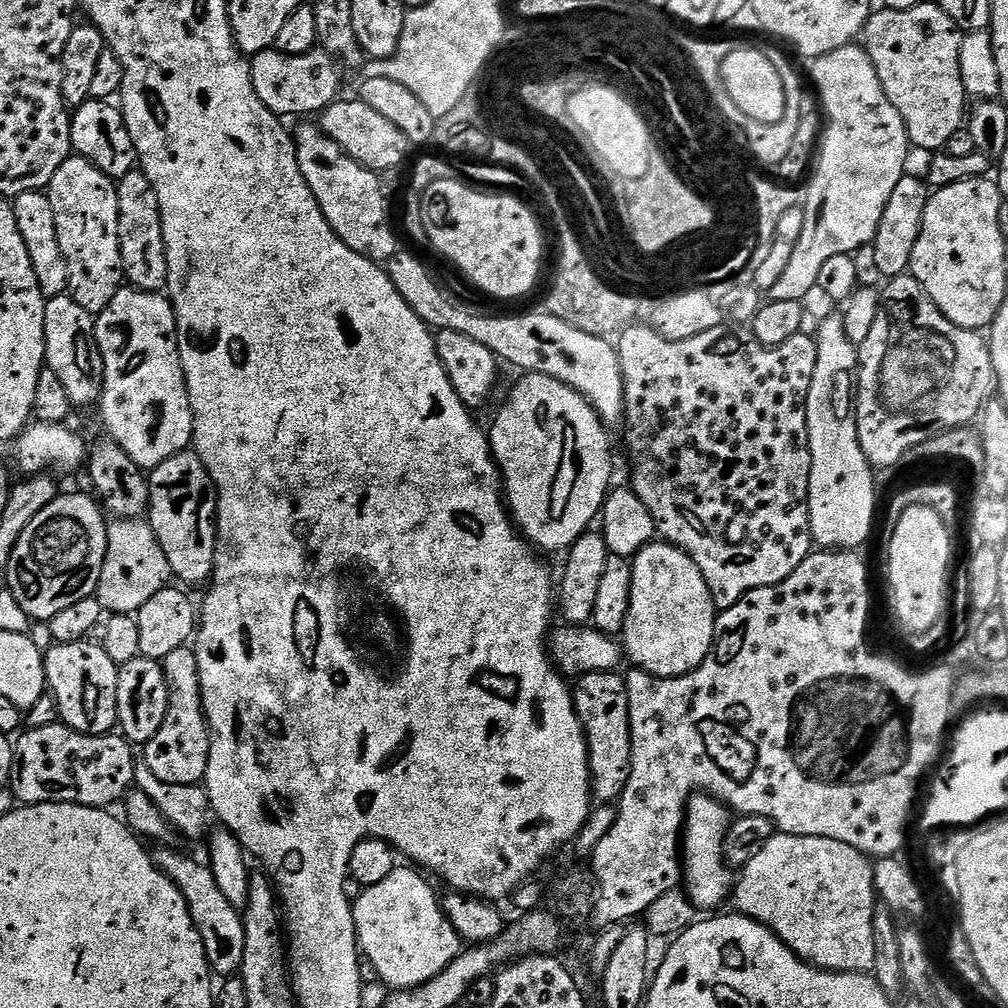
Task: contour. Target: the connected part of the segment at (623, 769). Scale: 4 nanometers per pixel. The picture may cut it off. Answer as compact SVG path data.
M619 671L591 672L579 677L572 688L572 701L580 724L584 728L584 737L588 743L588 765L592 771L592 794L597 801L619 801L620 795L626 790L626 782L630 782L632 769L632 731L630 730L630 698L628 682Z

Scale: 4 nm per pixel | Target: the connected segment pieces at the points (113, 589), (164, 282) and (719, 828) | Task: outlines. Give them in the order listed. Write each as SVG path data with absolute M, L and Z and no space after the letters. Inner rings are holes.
M113 519L108 526L106 562L102 562L102 578L96 587L95 597L100 601L105 613L135 614L139 612L158 590L162 590L170 580L166 554L158 546L158 538L147 519Z
M133 170L119 177L116 193L118 194L118 242L122 250L124 279L131 287L143 292L163 293L168 286L168 263L158 194L154 194L154 186L150 186L150 178L146 178L142 170Z
M697 794L688 801L682 833L682 880L685 885L688 883L688 899L697 909L727 905L734 891L734 872L724 856L724 843L732 822L728 805L720 803L715 796Z

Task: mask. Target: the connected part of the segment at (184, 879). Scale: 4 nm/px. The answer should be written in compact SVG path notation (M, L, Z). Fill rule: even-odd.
M168 846L155 849L156 865L175 882L182 898L186 898L190 918L194 918L194 926L202 934L202 946L206 950L209 968L220 978L237 975L246 954L246 930L241 909L230 906L230 901L222 895L222 890L207 863L199 864L194 857L187 856L176 848L164 847Z

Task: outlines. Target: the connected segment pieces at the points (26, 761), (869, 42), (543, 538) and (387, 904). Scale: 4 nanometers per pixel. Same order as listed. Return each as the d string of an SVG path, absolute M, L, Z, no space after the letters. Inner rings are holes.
M57 722L41 728L21 731L14 740L10 791L21 805L26 804L81 804L87 808L107 809L108 804L123 801L136 779L138 756L133 745L120 734L91 736Z
M922 2L918 6L910 6L906 10L881 7L873 11L864 24L862 46L868 52L870 62L874 62L874 70L878 70L878 82L882 82L882 90L886 90L886 98L902 114L902 122L906 122L908 139L913 145L925 148L928 154L935 154L947 149L950 137L957 132L966 120L966 93L960 69L960 28L940 8L939 3Z
M537 372L519 378L521 380L513 386L512 393L505 398L504 405L492 420L488 442L502 477L506 507L517 529L541 553L564 554L574 542L578 542L580 535L593 527L592 519L601 515L604 497L613 483L612 452L608 449L609 429L592 409L592 403L570 386Z
M398 866L378 886L363 889L350 912L351 919L356 919L354 935L359 951L369 959L371 971L376 971L392 990L417 988L430 982L462 951L460 935L448 921L441 897L436 897L435 890L419 876L421 873L415 867L407 867Z

